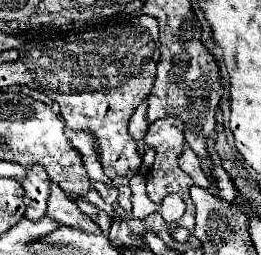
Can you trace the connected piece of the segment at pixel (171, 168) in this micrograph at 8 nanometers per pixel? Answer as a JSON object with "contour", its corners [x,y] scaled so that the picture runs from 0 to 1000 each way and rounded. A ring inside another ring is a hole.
{"contour":[[[640,459],[640,467],[609,467],[571,494],[571,506],[552,541],[563,576],[594,576],[602,592],[602,616],[594,616],[594,639],[579,647],[571,663],[571,686],[563,686],[563,773],[594,796],[617,796],[632,765],[648,757],[686,757],[693,773],[709,773],[709,804],[716,804],[716,827],[709,843],[693,851],[686,882],[739,906],[739,882],[747,882],[747,804],[724,773],[724,733],[739,725],[739,710],[686,663],[678,647],[678,616],[693,608],[701,592],[701,482],[670,459]]]}

